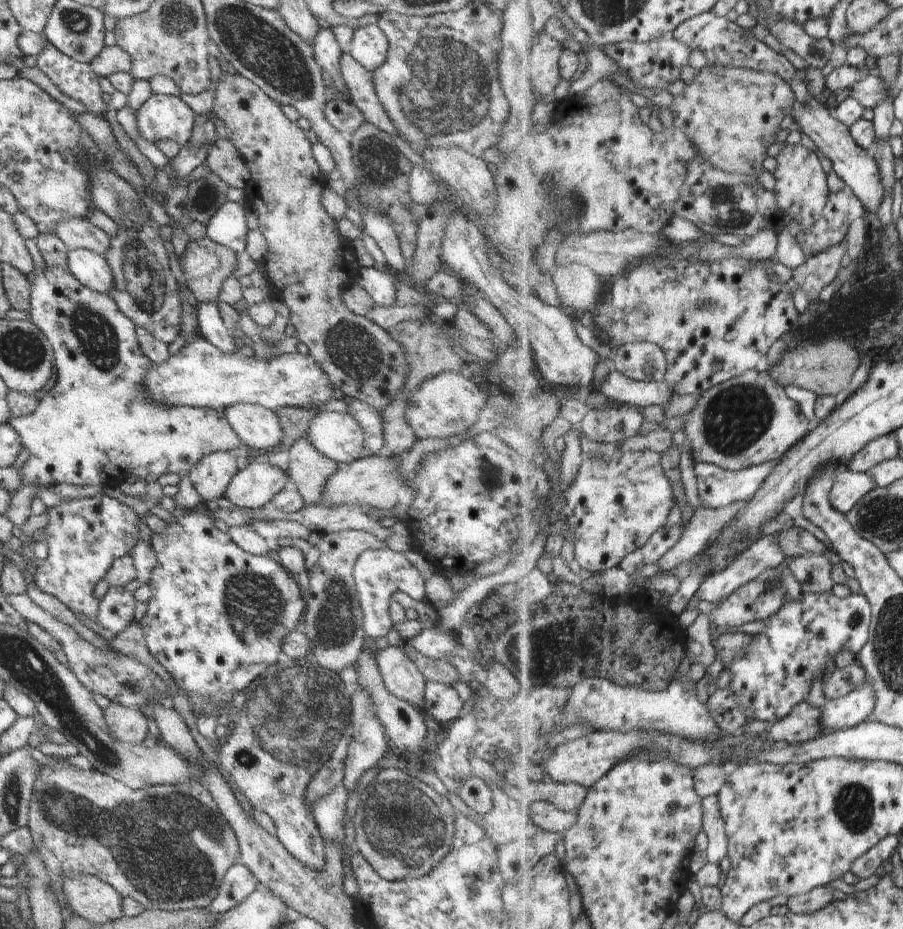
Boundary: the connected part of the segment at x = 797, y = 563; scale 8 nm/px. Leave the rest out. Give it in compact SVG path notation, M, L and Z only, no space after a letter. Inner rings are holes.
M826 555L790 558L790 568L796 573L804 592L832 592L834 566Z

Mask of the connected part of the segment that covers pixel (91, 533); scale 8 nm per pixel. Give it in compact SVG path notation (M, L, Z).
M102 495L94 498L68 499L68 502L48 508L47 513L49 522L44 534L46 534L45 541L48 545L48 556L42 565L37 567L36 585L42 592L58 598L74 615L82 614L92 622L97 622L96 614L98 614L100 601L94 598L94 588L104 577L106 570L118 558L126 557L141 540L138 528L139 517L126 504Z

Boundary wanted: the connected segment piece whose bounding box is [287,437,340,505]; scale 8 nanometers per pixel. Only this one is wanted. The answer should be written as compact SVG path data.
M306 437L300 438L288 450L287 474L305 505L320 505L324 486L339 467L320 454Z

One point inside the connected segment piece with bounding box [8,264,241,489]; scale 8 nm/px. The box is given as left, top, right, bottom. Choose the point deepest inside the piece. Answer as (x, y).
(95, 425)

